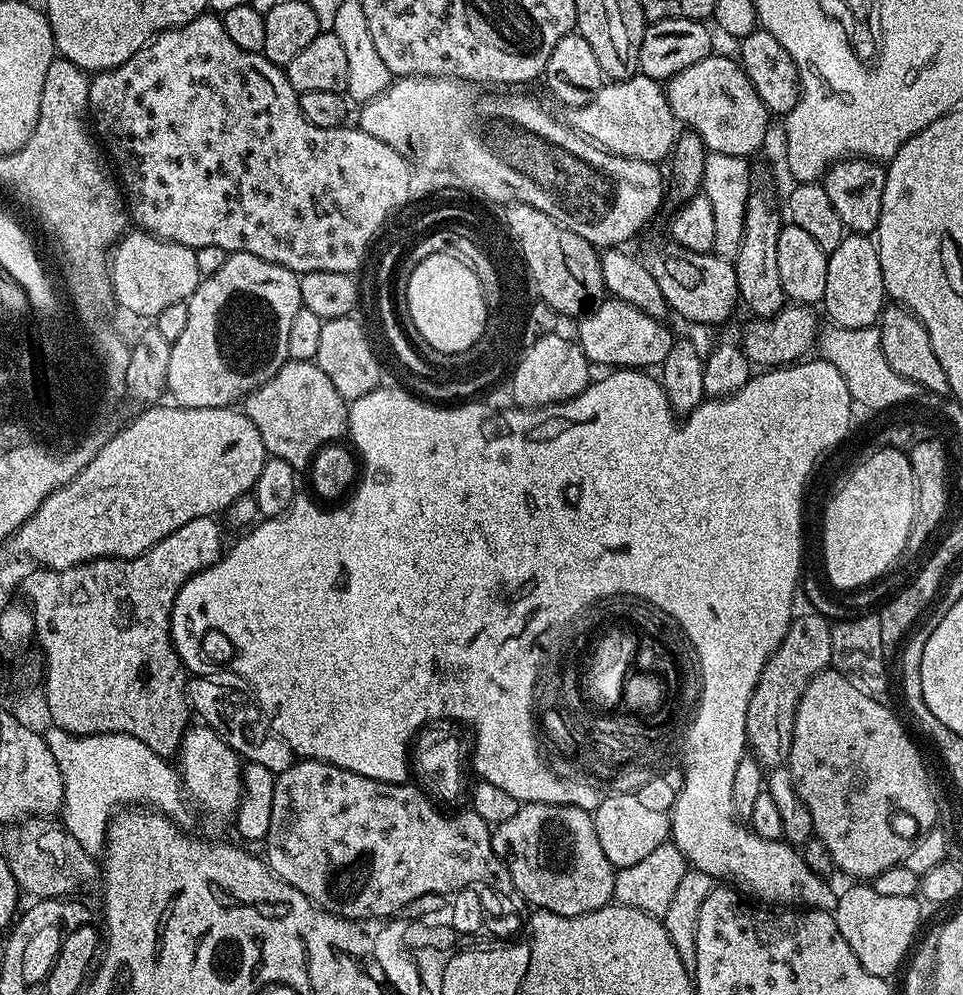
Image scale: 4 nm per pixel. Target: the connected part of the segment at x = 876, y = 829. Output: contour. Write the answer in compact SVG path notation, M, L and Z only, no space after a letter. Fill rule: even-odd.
M819 672L810 686L806 686L798 702L792 749L786 761L786 767L796 783L796 792L806 810L810 810L815 839L822 841L826 850L830 850L830 858L834 858L841 873L844 871L846 875L856 876L852 878L864 882L901 863L909 853L909 842L904 841L892 825L895 812L905 812L910 819L920 820L924 830L937 823L936 796L928 781L928 768L915 742L908 737L907 730L900 725L892 710L889 705L874 702L874 698L862 694L862 690L851 684L843 672Z

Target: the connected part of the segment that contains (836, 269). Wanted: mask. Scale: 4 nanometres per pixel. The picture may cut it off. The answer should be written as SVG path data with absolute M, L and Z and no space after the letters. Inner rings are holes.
M848 234L838 246L838 250L828 253L828 269L826 270L826 294L822 301L822 308L828 311L828 316L837 328L873 327L879 321L881 312L886 307L886 293L884 291L884 279L882 278L882 262L880 252L876 249L875 239L868 234Z

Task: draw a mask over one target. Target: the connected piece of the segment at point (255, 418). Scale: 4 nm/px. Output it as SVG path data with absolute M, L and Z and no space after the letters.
M289 360L270 382L244 397L242 410L258 426L265 453L290 462L297 470L307 469L321 448L339 441L348 430L349 405L311 360Z

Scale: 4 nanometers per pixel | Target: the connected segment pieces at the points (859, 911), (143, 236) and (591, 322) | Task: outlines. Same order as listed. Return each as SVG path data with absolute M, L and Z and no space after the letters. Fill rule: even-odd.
M856 882L853 884L856 884L853 888L846 889L844 893L841 891L836 901L834 915L838 922L838 930L842 934L842 938L846 938L846 942L850 942L850 950L854 950L858 962L862 966L866 966L866 970L870 970L870 974L892 978L896 971L901 971L906 957L913 951L914 945L917 943L916 931L920 928L921 901L916 896L889 898L887 894L878 894L878 890L874 890L867 883Z
M132 230L120 237L110 253L112 295L128 312L154 318L174 302L187 302L200 285L196 249L159 240L143 230Z
M615 298L601 299L591 311L579 317L578 323L580 329L574 333L575 339L593 365L612 364L608 366L652 370L655 364L656 367L663 365L674 343L674 335L667 323Z

